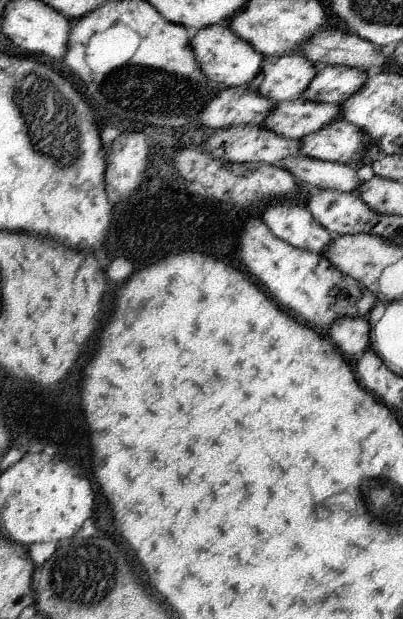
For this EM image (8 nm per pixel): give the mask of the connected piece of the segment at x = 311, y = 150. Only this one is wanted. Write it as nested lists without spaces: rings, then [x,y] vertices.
[[[338,118],[318,132],[306,134],[300,141],[301,155],[323,161],[359,167],[366,158],[368,138],[361,128],[346,119]]]

